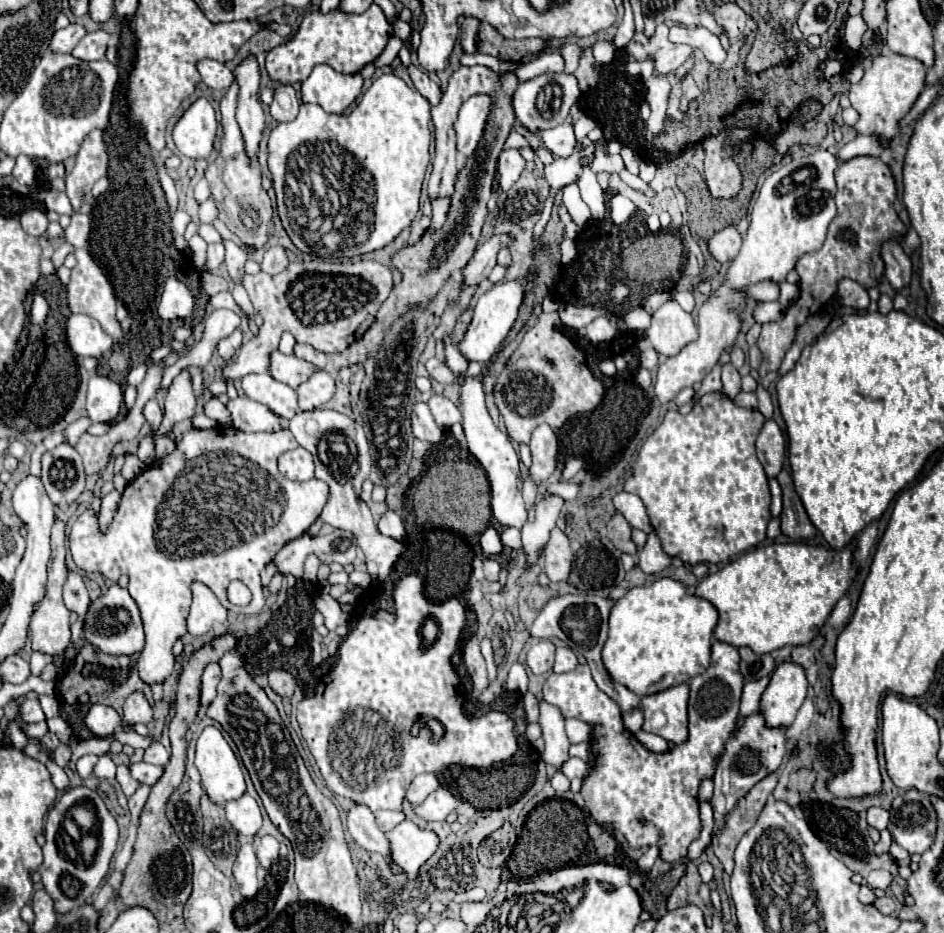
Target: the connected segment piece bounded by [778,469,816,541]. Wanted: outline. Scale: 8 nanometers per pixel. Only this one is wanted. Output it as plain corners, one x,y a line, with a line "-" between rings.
784,469
778,475
778,483
782,487
782,533
788,535
792,541
806,541
816,535
816,527
806,515
806,509
794,489
792,475

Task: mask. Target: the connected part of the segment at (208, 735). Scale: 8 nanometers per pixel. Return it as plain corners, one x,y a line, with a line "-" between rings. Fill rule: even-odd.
206,727
202,731
202,735
198,737
196,769
202,775
202,787
206,789
210,801
216,803
216,805
224,805
224,803
238,799
246,793
246,783
244,783
244,775
242,775
242,769
240,769
240,761
236,759
230,745
226,743
226,739
222,737
222,733
216,727

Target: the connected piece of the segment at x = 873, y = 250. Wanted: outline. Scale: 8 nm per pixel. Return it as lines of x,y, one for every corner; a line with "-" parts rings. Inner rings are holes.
854,157
846,163
840,163
836,169
836,183
838,183
838,193
836,193
838,213
828,227
826,241
820,251
806,253
796,263
796,271
800,275
800,299
786,311
784,319
762,325
762,333
758,337
758,347
764,355
762,367
758,371
760,377
780,367
798,327
806,323
806,319
812,313
818,313
828,299
834,297
838,281
842,277
850,277
864,287
876,285
884,273
878,245
882,245
882,241
890,237
900,239
900,235
904,235
906,231
898,213
892,207
896,199
896,185
888,165
882,163
882,159

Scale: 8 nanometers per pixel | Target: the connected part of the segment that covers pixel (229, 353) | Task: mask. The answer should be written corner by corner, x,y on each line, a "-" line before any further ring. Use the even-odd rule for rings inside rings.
236,329
230,337
226,337
218,343
218,355
224,361
230,361
234,357
234,353
240,349
240,343
242,343
242,333
240,333
240,329

